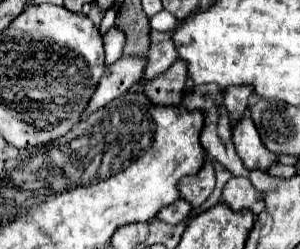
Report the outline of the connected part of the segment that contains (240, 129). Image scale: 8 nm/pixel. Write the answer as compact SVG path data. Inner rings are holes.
M248 115L242 117L232 127L232 139L234 139L236 153L242 159L246 169L262 169L262 171L266 171L268 167L278 163L280 155L270 153L264 147L262 139L260 139L260 135L258 135L258 131L256 131L256 127L254 127L254 123L252 123L252 119Z

